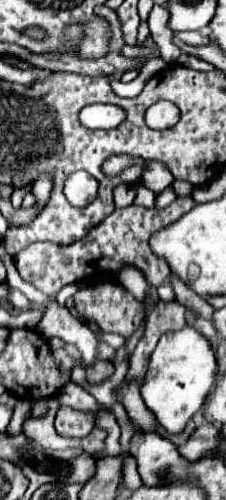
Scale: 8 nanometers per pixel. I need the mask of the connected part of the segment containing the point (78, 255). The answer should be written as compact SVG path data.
M175 198L175 202L163 210L141 208L141 206L117 208L99 226L95 226L83 240L77 240L69 246L59 246L59 244L51 244L51 242L31 244L25 248L27 282L33 284L43 294L57 294L63 286L81 282L87 276L95 274L101 268L101 260L109 258L111 272L117 272L125 266L135 266L137 270L143 272L145 280L151 286L159 286L169 276L171 270L167 270L167 262L163 262L163 258L155 258L155 254L151 254L149 238L151 238L151 234L155 234L155 230L161 230L163 226L177 222L193 206L195 206L195 202L191 198Z

